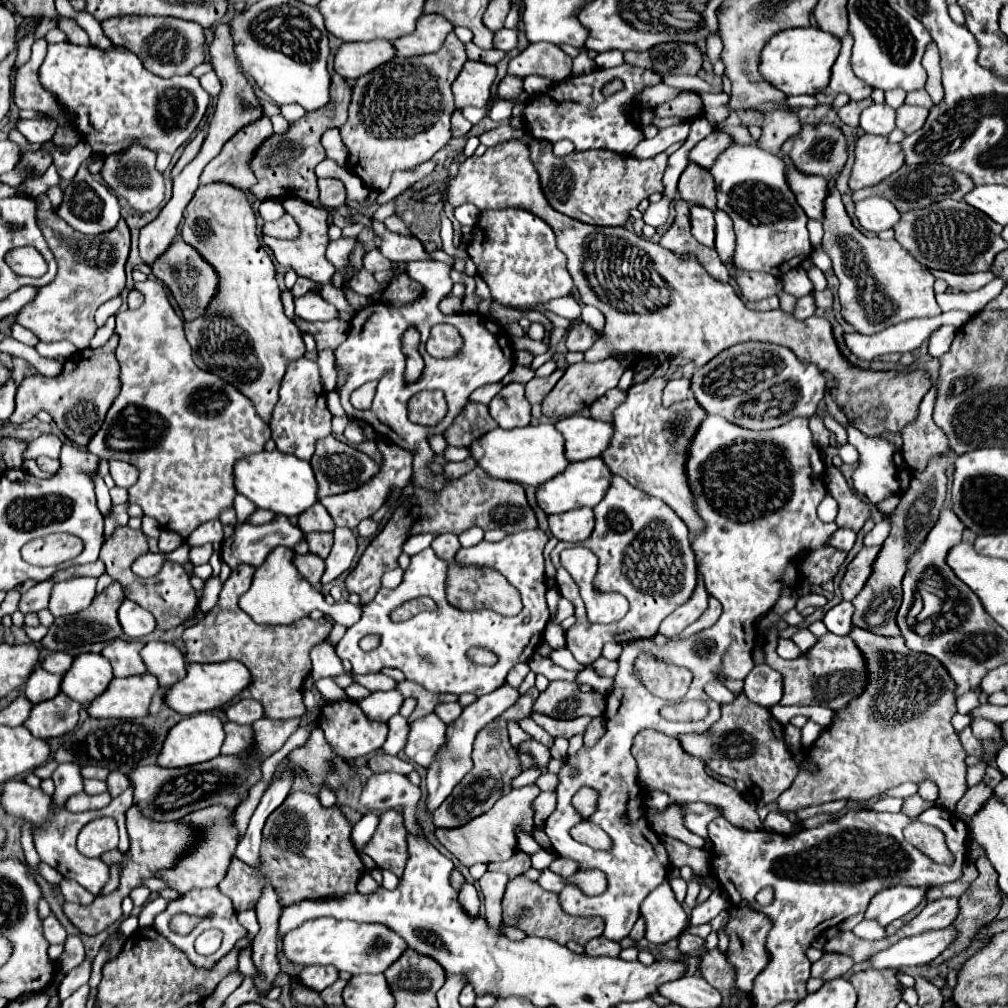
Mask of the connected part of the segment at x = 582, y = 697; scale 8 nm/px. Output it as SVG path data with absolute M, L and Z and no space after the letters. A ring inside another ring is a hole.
M551 681L533 703L533 713L543 713L553 719L577 719L583 715L599 717L603 711L605 695L597 691L583 693L577 683L569 681Z

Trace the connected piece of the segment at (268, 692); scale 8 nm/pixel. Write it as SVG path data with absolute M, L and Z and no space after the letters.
M239 565L231 571L229 579L223 583L217 605L193 627L187 627L183 633L185 641L185 659L189 663L213 663L213 661L229 661L237 659L253 675L253 683L249 689L241 693L239 699L257 699L265 707L265 717L269 719L291 719L301 717L305 713L303 705L303 683L311 673L311 657L309 651L321 643L333 621L321 617L313 621L311 617L303 617L301 621L293 621L289 625L257 625L245 611L239 609L239 597L249 589L255 567Z

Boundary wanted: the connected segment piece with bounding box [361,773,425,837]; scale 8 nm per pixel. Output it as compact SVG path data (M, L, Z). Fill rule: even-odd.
M399 773L371 775L361 793L361 805L367 809L375 809L375 811L403 809L407 831L417 837L425 837L425 831L417 819L419 799L421 799L421 789Z

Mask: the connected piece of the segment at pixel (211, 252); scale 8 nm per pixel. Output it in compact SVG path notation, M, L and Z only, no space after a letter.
M225 183L201 185L187 205L187 219L181 235L185 243L193 245L219 273L219 293L211 301L209 309L185 325L187 341L193 347L193 359L201 369L219 375L231 385L237 385L237 389L253 401L259 417L269 423L279 397L281 377L285 375L289 361L297 361L301 355L305 355L305 343L297 325L283 311L279 295L281 291L275 281L275 267L265 247L257 239L257 219L247 193Z

